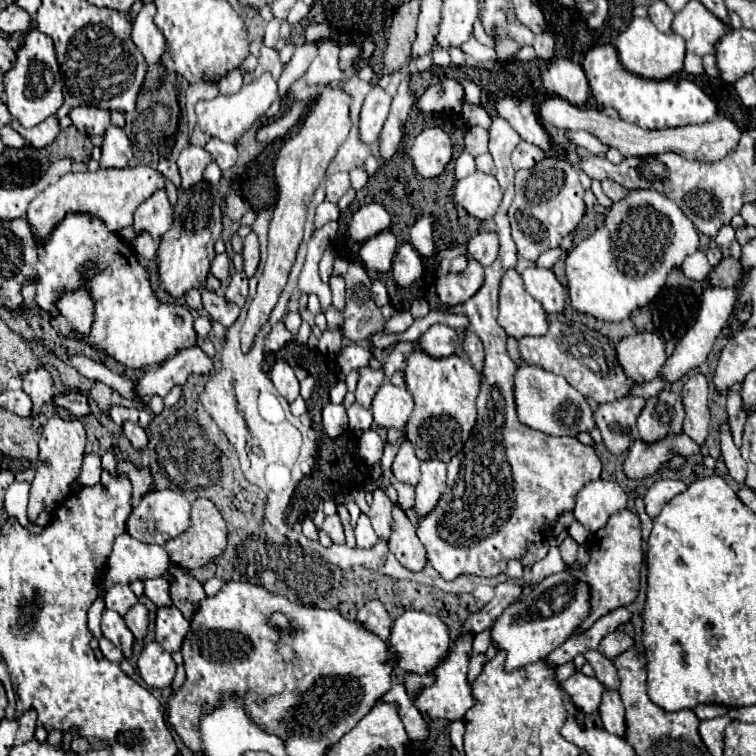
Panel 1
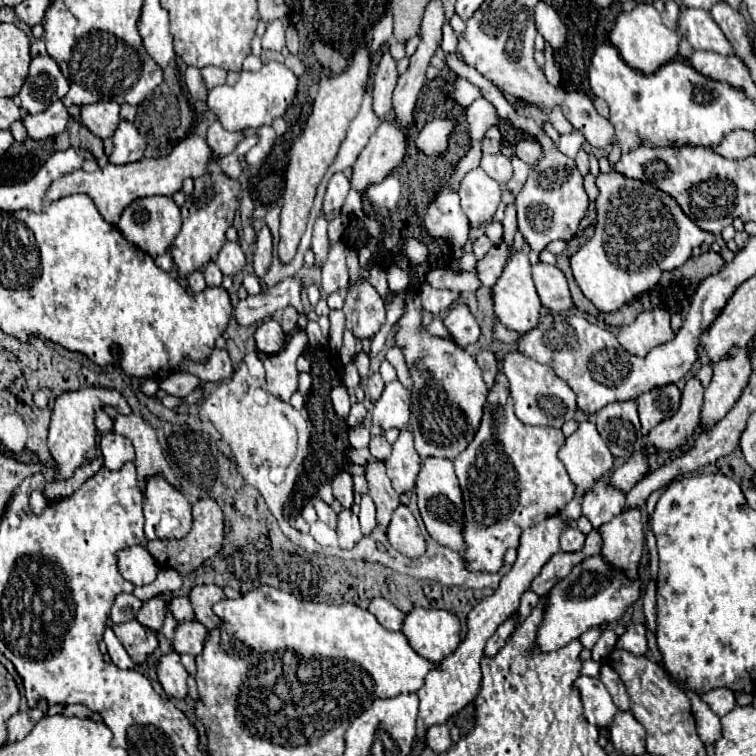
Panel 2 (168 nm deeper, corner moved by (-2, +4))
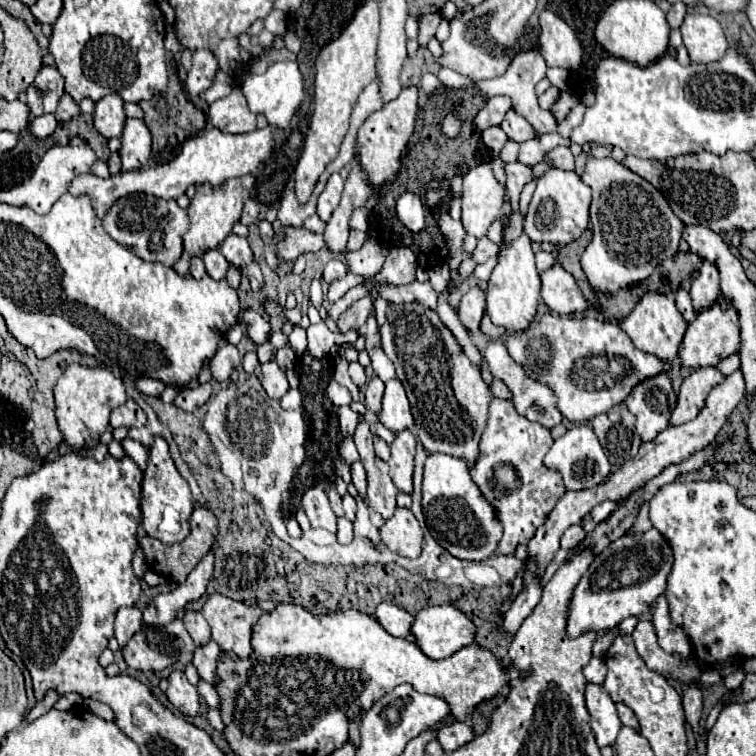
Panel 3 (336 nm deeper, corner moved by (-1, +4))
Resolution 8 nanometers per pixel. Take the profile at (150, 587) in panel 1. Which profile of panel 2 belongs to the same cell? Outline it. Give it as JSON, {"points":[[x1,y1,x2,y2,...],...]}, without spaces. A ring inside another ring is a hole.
{"points":[[184,596,172,598,172,602,168,604,168,608,170,608,170,612,174,614,174,618,176,618,178,622,184,622,184,620,196,620,190,600,188,600,188,598,184,598]]}

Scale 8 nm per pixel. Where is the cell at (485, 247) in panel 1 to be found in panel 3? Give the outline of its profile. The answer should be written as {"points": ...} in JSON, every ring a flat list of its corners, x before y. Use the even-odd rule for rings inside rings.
{"points":[[483,236,483,238,477,242,477,248,473,250,473,260,475,260,477,264,483,264,487,258,497,256,497,254,499,254,499,246,493,244,487,236]]}

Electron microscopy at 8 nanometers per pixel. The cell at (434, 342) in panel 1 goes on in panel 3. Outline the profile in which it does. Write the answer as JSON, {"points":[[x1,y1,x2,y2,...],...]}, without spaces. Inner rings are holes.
{"points":[[475,286,467,294,463,294,459,308,457,308,457,316,465,330,477,332,483,312,485,312,485,290]]}

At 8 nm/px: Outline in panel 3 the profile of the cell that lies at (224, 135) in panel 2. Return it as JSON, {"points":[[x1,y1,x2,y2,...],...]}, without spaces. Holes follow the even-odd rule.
{"points":[[239,88,209,106,209,120,215,128,227,134,243,134,255,130,255,114,249,112,247,100]]}

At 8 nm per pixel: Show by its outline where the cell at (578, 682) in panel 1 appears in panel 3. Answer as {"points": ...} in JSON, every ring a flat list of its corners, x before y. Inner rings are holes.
{"points":[[587,684,585,690,585,704,589,710,589,724,595,732,597,744,599,746,611,746,617,738,617,732,621,730,621,720,617,716,615,710,615,702,611,700,611,696,605,692,605,688,601,684]]}

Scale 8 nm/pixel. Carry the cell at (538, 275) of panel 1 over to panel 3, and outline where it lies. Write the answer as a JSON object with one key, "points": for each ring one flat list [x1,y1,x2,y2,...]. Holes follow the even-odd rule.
{"points":[[553,264,549,270,541,272,541,298,549,306,549,310,557,314,587,310,587,302,575,278,565,272,561,264]]}

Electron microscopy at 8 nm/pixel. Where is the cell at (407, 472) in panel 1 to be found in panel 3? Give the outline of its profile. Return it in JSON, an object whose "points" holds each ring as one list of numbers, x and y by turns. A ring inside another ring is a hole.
{"points":[[403,430,397,434,395,442,391,444,391,458,389,458,389,470,391,480,399,488,399,492,411,494,413,490,413,456,415,456,415,436,409,430]]}

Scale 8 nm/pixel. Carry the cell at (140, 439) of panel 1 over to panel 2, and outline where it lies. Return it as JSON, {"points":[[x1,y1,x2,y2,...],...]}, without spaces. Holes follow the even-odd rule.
{"points":[[86,386,80,390,68,390,62,392,56,398,54,410,52,410,52,422,50,422,50,434,48,434,48,448,52,458,58,464,58,478,70,478,72,472,82,466,86,460,94,460,97,456,98,434,95,426,95,414,104,406,114,406,120,414,130,414,130,406,124,400,124,396,116,388,94,388]]}

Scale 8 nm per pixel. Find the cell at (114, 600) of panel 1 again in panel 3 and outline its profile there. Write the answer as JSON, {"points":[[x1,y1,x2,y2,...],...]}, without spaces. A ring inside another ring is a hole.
{"points":[[125,606,119,608,115,616,115,638,119,646,125,646,125,642,141,628,141,610,137,606]]}

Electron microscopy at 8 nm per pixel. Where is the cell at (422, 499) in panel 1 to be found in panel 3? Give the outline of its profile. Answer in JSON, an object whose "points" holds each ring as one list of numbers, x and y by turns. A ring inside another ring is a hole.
{"points":[[431,454,423,472,423,514,427,528,447,552,461,560,487,560,495,554,495,546,501,538,501,524,493,512,493,506,483,498,477,484,469,476,469,466,463,458,447,454]]}

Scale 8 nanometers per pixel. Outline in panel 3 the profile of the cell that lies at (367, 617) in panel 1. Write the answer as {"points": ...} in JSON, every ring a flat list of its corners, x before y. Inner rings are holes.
{"points":[[381,602,375,610,375,618,377,622,391,634,391,636,397,636,397,638,405,638,409,634,409,628,413,624,413,616,395,606,395,604,389,604,389,602]]}

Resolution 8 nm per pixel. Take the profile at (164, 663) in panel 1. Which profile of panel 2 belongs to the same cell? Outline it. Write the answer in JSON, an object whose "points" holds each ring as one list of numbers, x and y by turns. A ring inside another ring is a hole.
{"points":[[176,652,162,656,158,664,158,680,164,688,164,692,172,698,186,698,188,696,188,672,184,670,180,656]]}

